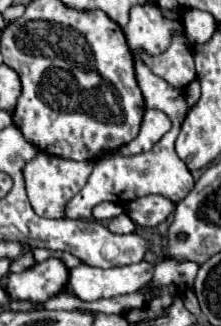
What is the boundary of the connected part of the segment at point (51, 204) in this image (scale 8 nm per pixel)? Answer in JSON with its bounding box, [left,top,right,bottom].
[23,154,93,218]

